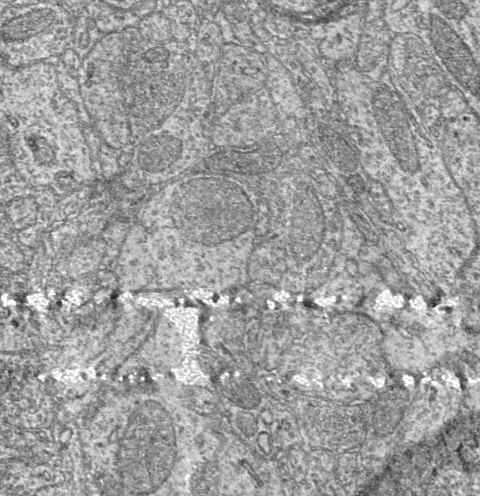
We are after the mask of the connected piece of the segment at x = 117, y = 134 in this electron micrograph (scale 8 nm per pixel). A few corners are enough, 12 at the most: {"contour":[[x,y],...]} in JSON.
{"contour":[[121,31],[106,34],[77,77],[93,128],[108,146],[129,144],[120,83]]}

